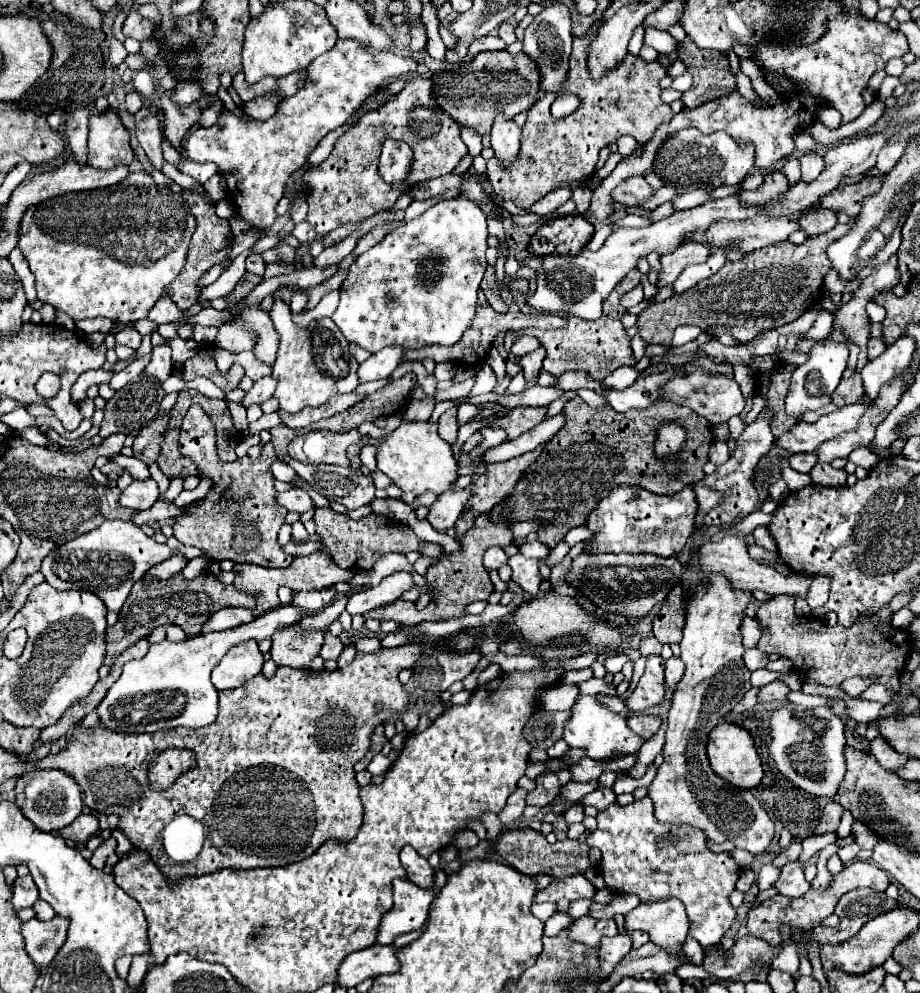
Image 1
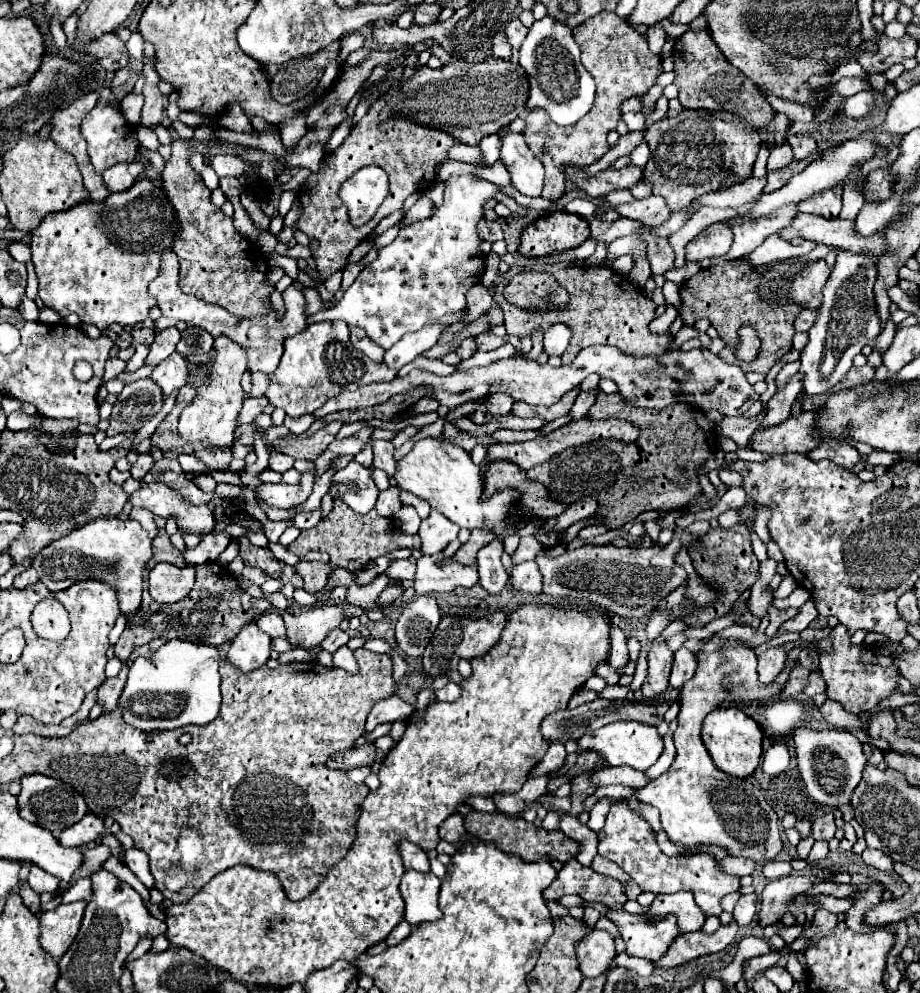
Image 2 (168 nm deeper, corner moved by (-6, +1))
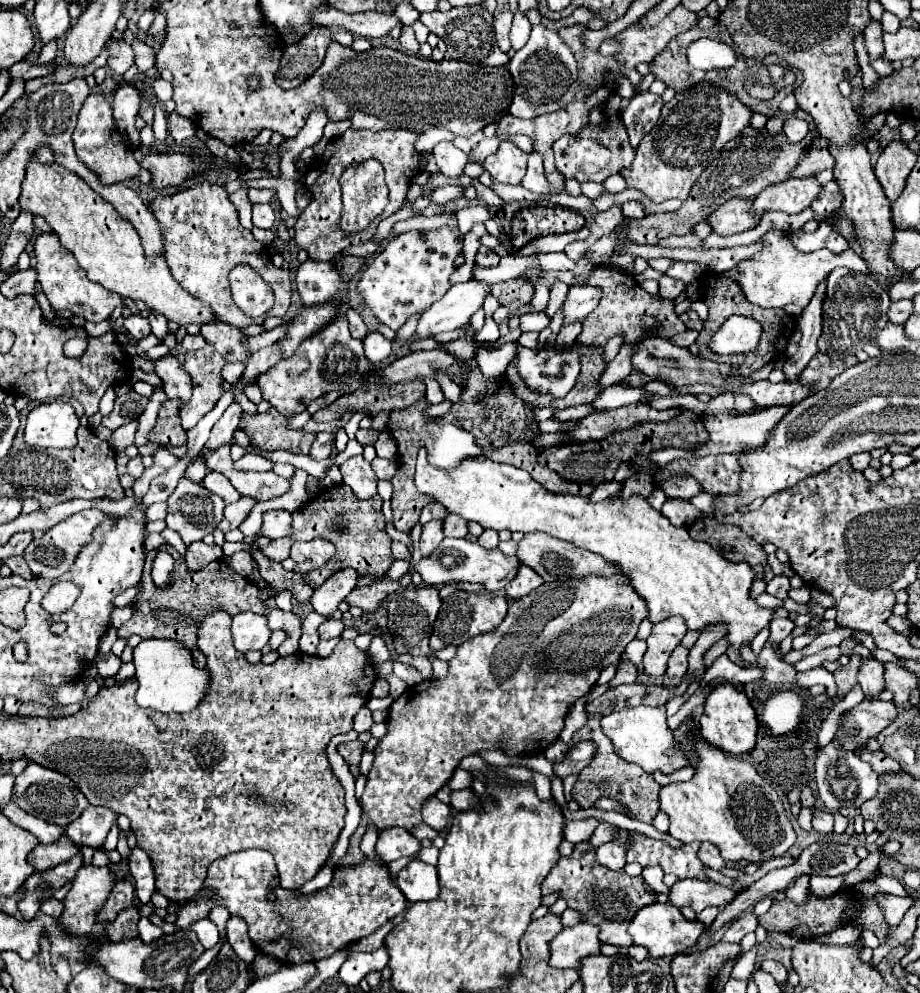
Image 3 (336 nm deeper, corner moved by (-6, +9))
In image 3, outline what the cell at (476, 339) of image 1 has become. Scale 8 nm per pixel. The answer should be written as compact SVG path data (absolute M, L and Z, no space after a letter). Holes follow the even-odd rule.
M508 280L508 282L498 282L492 288L496 288L496 300L506 306L508 310L518 310L520 306L528 304L534 292L534 286L530 282L518 282L518 280Z

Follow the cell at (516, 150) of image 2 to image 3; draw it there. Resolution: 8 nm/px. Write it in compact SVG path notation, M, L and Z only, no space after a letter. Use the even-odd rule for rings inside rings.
M536 152L528 154L528 170L526 170L526 176L522 178L522 186L530 192L536 192L536 194L548 194L550 192L548 182L544 178L542 158Z

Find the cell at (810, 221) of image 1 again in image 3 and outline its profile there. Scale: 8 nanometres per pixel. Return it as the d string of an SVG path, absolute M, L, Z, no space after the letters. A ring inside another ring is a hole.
M832 180L832 182L828 182L822 190L820 190L820 194L818 194L818 198L816 198L816 202L812 202L810 204L810 208L820 216L828 216L828 214L832 214L834 210L838 210L842 206L842 198L840 198L840 190L836 190L836 182Z

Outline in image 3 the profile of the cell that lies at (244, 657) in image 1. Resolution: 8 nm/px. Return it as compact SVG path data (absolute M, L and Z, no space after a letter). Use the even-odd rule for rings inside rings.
M242 612L232 618L232 638L234 638L234 648L238 652L262 650L268 644L270 634L272 632L266 624L266 616Z

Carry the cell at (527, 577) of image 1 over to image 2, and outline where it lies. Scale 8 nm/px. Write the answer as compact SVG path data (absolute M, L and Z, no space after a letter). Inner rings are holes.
M522 562L510 570L512 588L526 594L540 594L542 592L542 574L538 572L536 562Z

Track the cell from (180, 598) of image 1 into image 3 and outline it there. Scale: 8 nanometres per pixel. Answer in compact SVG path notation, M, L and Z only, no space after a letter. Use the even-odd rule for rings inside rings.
M162 544L166 552L170 552L175 559L175 568L172 572L172 588L170 590L158 590L154 586L151 578L151 569L156 551L146 552L145 565L142 574L142 586L144 592L136 602L134 616L118 628L118 636L128 640L132 634L138 634L142 638L172 638L172 640L182 640L186 646L196 646L198 642L198 628L204 622L206 616L212 612L224 610L230 616L236 616L240 612L254 612L254 614L264 614L264 602L260 600L260 588L250 582L248 578L236 574L224 560L214 560L208 566L204 566L198 572L188 570L184 556L180 556L170 544Z

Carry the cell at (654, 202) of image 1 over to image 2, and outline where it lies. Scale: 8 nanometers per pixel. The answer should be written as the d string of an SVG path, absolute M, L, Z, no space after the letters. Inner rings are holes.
M620 190L620 192L612 192L612 194L608 194L608 196L604 196L604 200L608 202L608 204L612 204L612 206L618 206L618 204L626 204L626 202L632 202L634 198L626 192L626 190Z

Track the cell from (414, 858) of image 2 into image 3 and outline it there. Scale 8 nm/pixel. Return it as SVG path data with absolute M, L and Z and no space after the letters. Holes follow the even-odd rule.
M388 828L378 834L376 854L382 856L384 862L392 862L398 858L412 858L420 852L420 840L414 838L404 828Z

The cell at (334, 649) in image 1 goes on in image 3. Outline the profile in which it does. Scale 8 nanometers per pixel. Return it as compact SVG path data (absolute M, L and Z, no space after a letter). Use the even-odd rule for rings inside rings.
M326 618L326 620L320 624L318 632L320 632L320 638L322 638L322 640L328 640L328 638L338 638L338 636L342 634L342 630L344 630L344 628L346 628L346 626L344 626L344 622L342 622L342 620Z

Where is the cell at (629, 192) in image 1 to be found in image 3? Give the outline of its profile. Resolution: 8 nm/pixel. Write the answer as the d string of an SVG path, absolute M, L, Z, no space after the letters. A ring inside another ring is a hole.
M614 116L602 122L602 128L596 130L594 126L586 126L578 136L562 136L554 142L554 156L556 156L556 170L564 178L574 178L582 182L604 182L608 176L618 174L620 170L628 168L634 158L634 150L628 144L628 134L624 130L622 118Z

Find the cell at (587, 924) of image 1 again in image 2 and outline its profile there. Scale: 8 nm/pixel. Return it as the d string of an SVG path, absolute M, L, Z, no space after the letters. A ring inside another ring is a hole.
M608 912L608 918L618 926L622 940L628 944L628 954L650 962L662 958L672 940L680 936L674 914L656 920L648 918L648 914Z

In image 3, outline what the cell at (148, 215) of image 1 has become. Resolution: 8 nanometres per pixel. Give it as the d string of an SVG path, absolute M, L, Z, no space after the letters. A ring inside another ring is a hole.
M48 232L38 234L34 240L34 252L36 252L36 260L38 260L36 262L38 280L54 310L70 310L72 314L82 316L88 322L102 322L102 320L108 320L108 316L112 314L114 308L126 306L124 296L114 294L110 290L106 290L102 284L92 282L88 278L84 268L80 268L80 264L76 262L74 254L70 250L66 250L64 246L60 246L60 240L56 238L56 234L48 234Z

